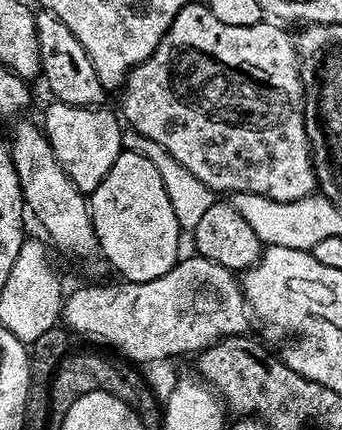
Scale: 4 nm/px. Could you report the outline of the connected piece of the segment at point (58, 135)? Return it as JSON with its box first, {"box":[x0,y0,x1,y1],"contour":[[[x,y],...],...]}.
{"box":[42,102,122,194],"contour":[[[52,102],[42,119],[42,127],[54,150],[54,158],[62,162],[62,170],[66,170],[70,182],[74,182],[74,186],[78,186],[78,190],[85,194],[91,194],[104,181],[122,151],[121,121],[115,111],[107,112],[106,109],[104,106],[79,108],[73,104]]]}

